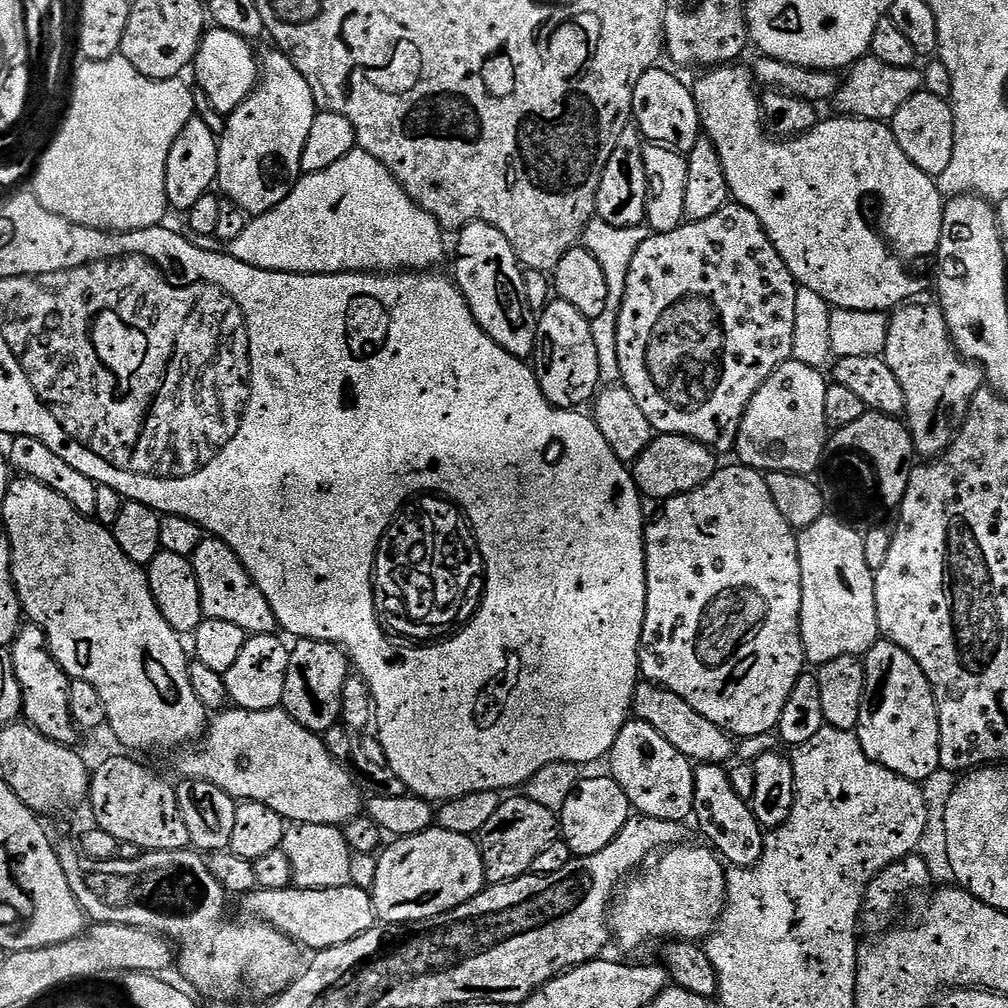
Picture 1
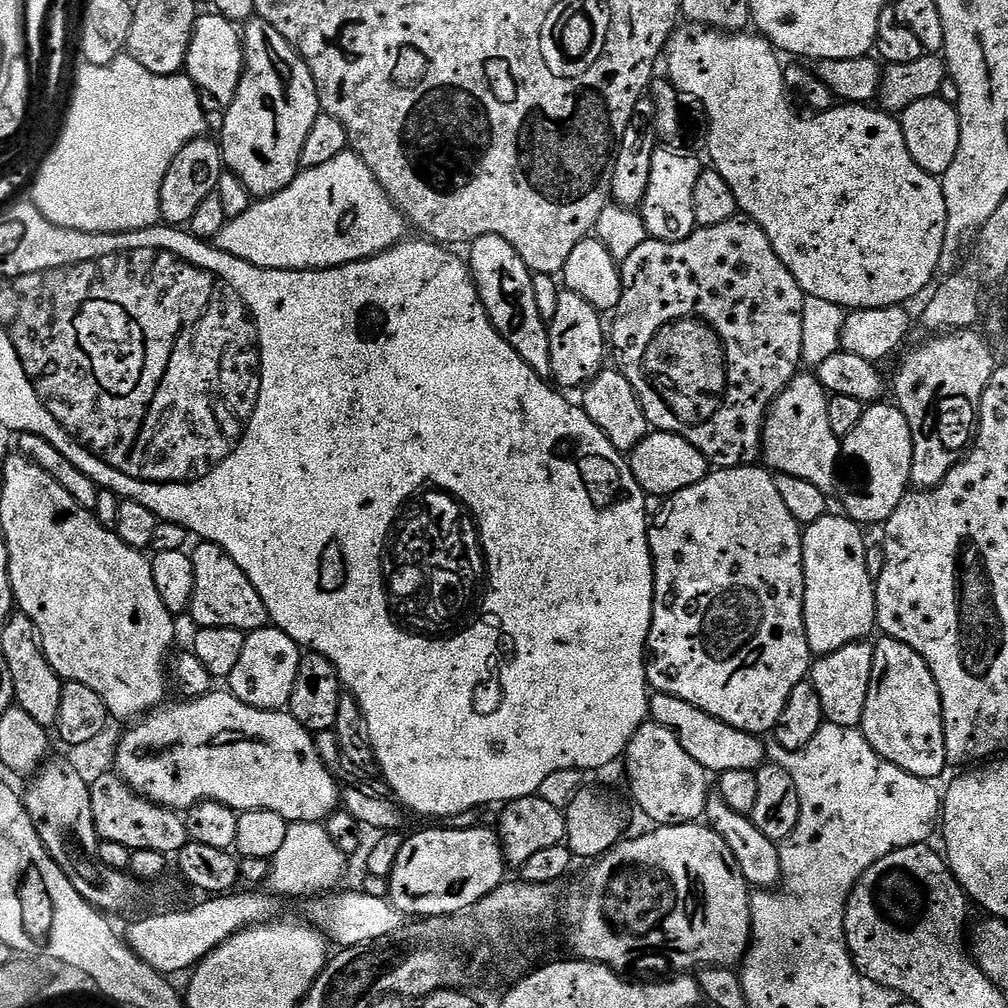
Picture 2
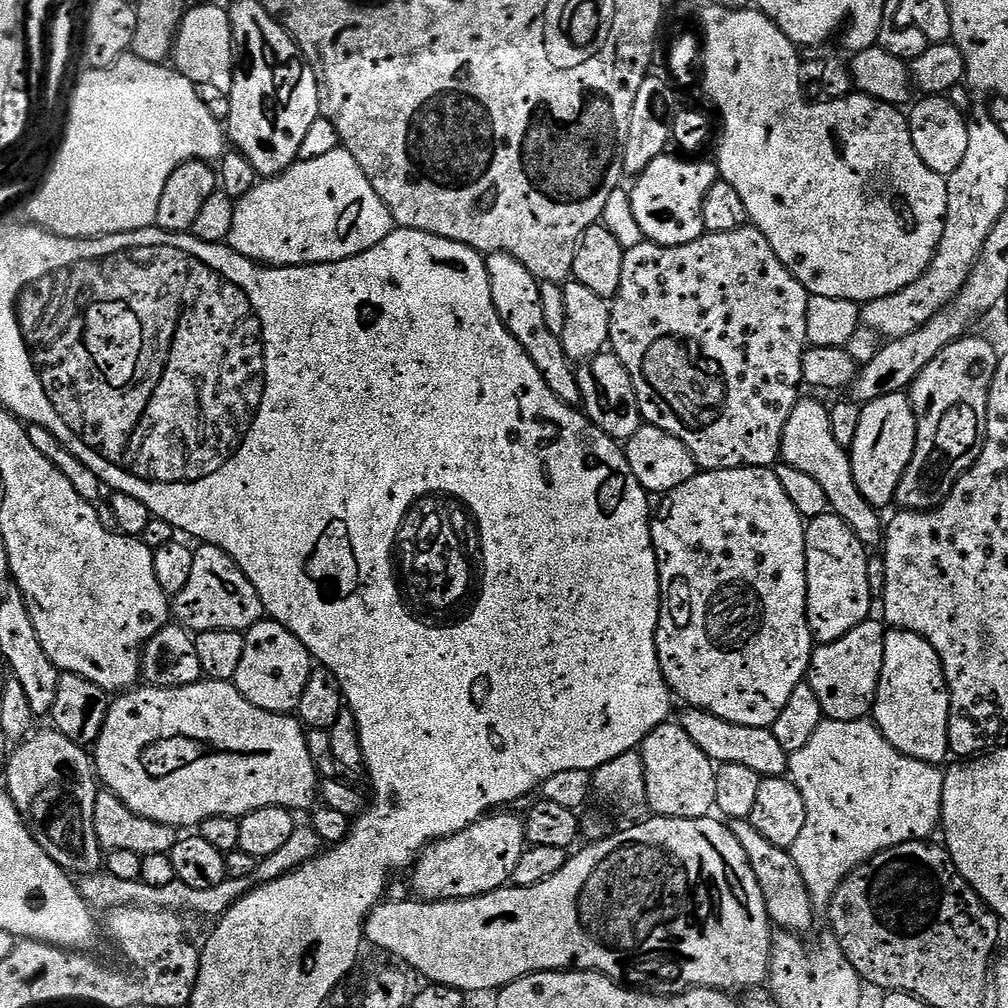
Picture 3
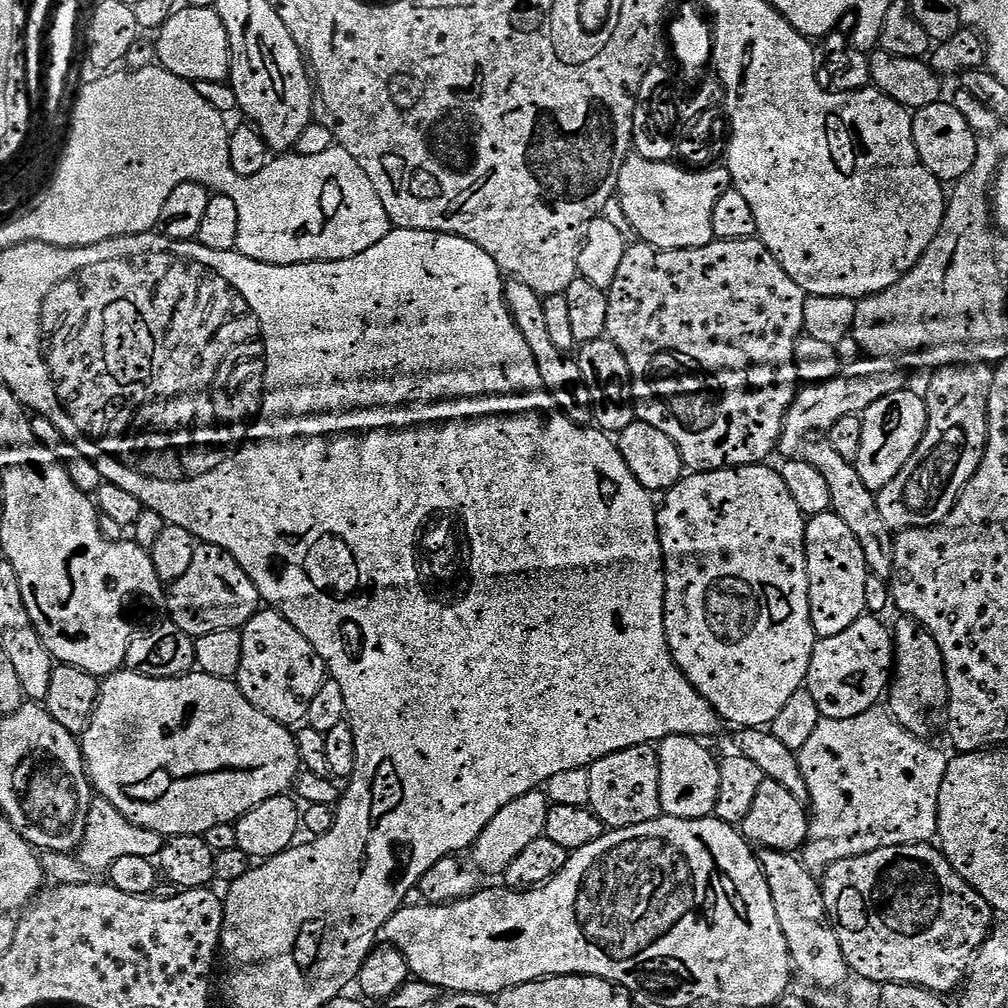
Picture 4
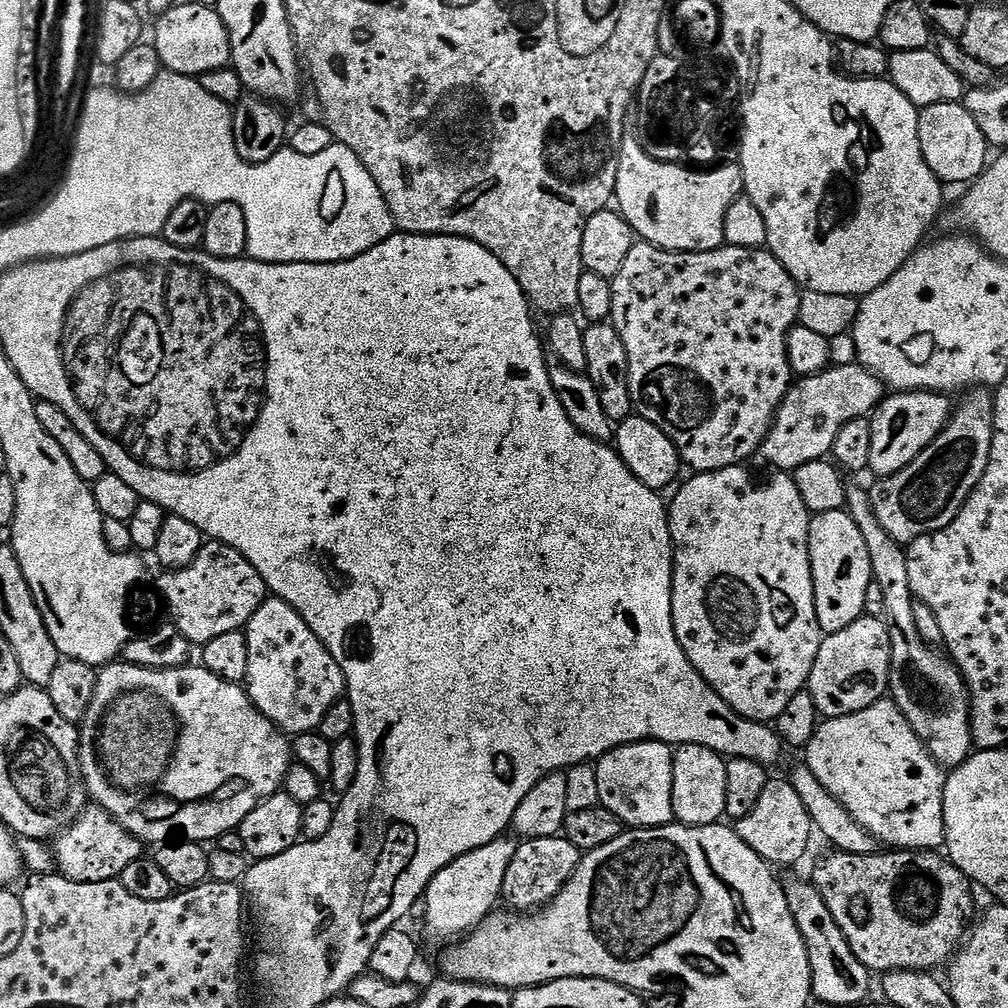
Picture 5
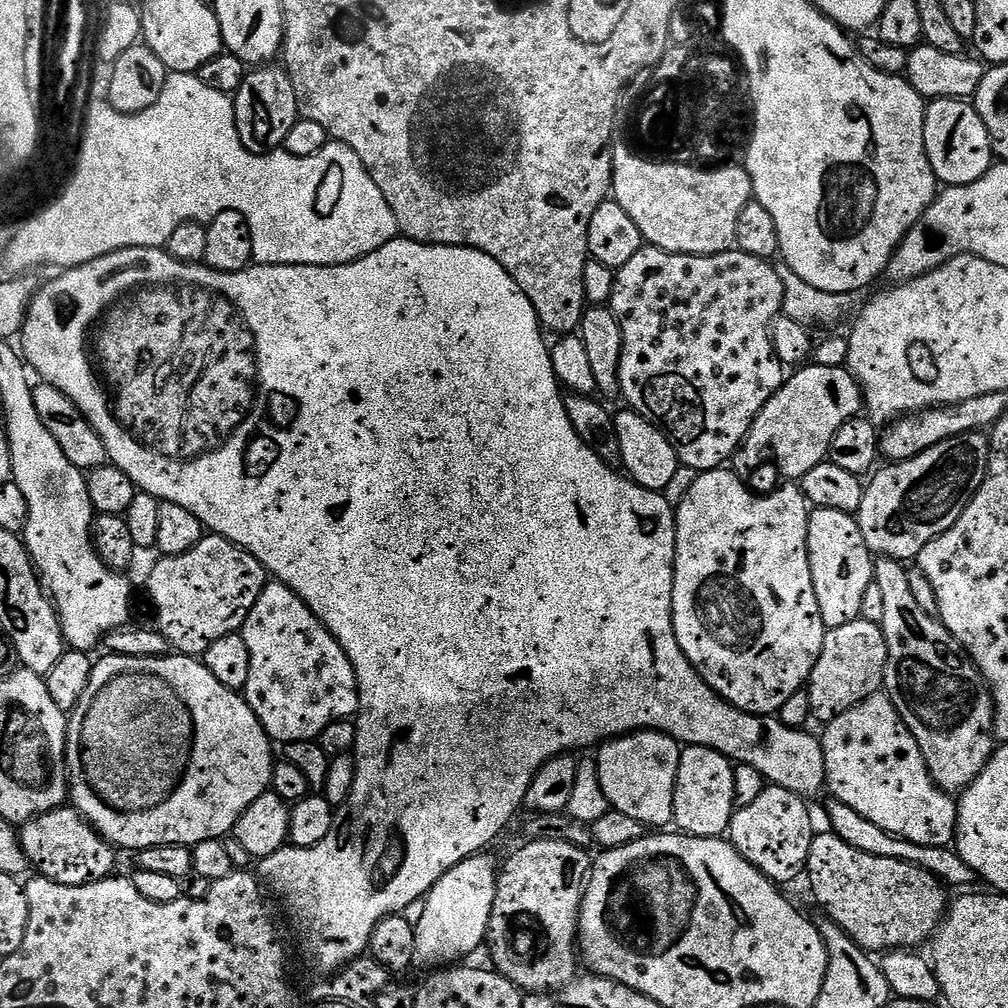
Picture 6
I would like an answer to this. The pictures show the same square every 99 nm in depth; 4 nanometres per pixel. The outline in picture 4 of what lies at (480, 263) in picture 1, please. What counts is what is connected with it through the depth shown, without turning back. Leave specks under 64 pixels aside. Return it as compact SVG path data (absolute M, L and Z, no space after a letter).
M513 279L507 281L504 297L508 303L510 314L515 319L518 328L522 330L526 344L530 346L530 354L534 354L534 362L538 362L538 374L542 374L544 386L554 398L554 402L575 424L591 425L593 418L590 390L582 378L579 359L573 358L569 353L558 350L558 346L554 346L546 322L546 310L542 297L534 290L530 290L530 286Z

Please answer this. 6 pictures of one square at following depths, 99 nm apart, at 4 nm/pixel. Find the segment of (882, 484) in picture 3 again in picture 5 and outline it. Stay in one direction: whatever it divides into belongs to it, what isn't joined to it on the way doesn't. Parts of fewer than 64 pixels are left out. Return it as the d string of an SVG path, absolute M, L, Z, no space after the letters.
M900 390L895 394L885 395L871 417L872 441L867 471L873 472L873 477L883 478L910 466L910 462L914 462L914 458L918 458L918 454L922 454L922 450L926 450L926 446L930 446L930 442L934 442L934 438L938 438L940 431L947 426L948 418L954 411L953 401L948 400L951 399L947 395L923 390Z

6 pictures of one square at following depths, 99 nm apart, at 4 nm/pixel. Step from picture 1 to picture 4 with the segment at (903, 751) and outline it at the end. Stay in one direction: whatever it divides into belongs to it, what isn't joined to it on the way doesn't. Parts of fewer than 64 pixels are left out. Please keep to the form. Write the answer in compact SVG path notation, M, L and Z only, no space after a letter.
M902 616L893 631L893 678L889 685L889 713L908 732L927 737L930 730L930 714L945 705L948 696L948 680L945 678L944 659L936 640L916 620Z

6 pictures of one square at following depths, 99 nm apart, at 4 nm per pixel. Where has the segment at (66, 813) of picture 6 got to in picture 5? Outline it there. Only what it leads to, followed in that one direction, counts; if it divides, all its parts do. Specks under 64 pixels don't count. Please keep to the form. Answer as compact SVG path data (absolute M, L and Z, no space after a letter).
M92 802L82 815L55 837L54 864L59 875L74 882L106 882L119 878L130 862L145 855L146 845L124 829L106 809Z

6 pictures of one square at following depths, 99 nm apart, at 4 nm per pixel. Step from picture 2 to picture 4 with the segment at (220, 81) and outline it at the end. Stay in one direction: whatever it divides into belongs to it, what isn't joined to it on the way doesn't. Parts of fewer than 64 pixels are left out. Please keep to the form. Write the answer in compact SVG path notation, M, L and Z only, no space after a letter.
M181 7L159 28L154 41L159 67L173 72L175 76L181 76L189 82L229 79L232 51L228 49L228 31L215 8Z

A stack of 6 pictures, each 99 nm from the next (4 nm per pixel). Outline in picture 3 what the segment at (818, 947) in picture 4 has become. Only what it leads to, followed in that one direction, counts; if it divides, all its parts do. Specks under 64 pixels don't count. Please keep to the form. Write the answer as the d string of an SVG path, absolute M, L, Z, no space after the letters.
M748 820L731 821L730 827L734 838L738 838L738 846L746 850L746 858L750 862L750 870L754 870L754 878L758 878L758 886L762 886L768 919L777 929L804 934L812 924L814 905L806 890L806 882L802 882L802 874L798 874L798 866L794 866L791 851L774 846L774 842L766 842L766 838L762 838Z

